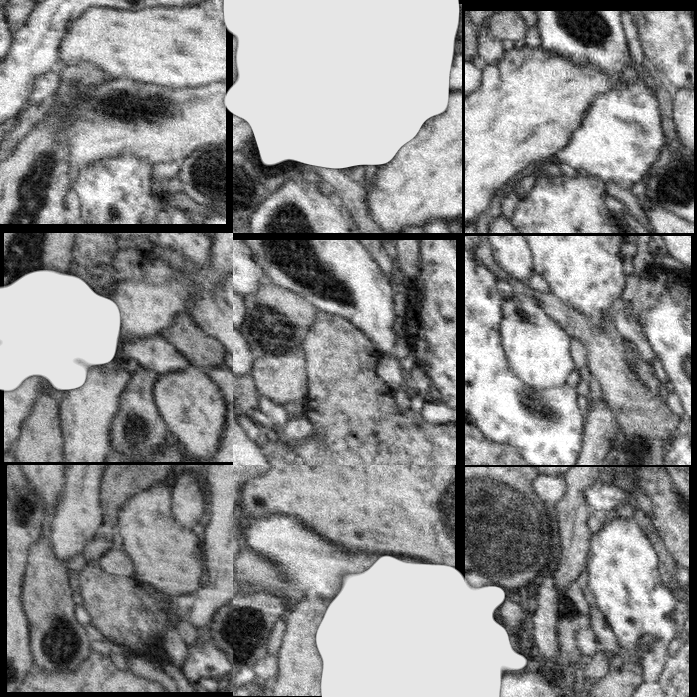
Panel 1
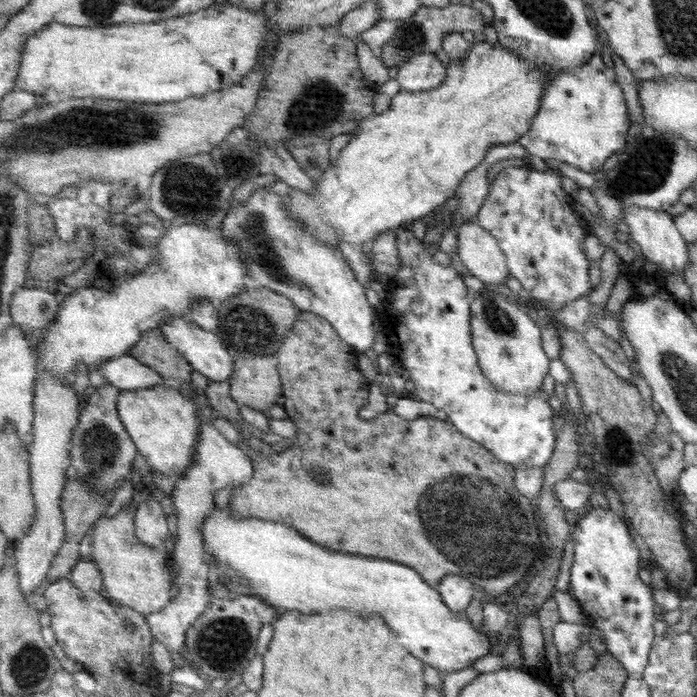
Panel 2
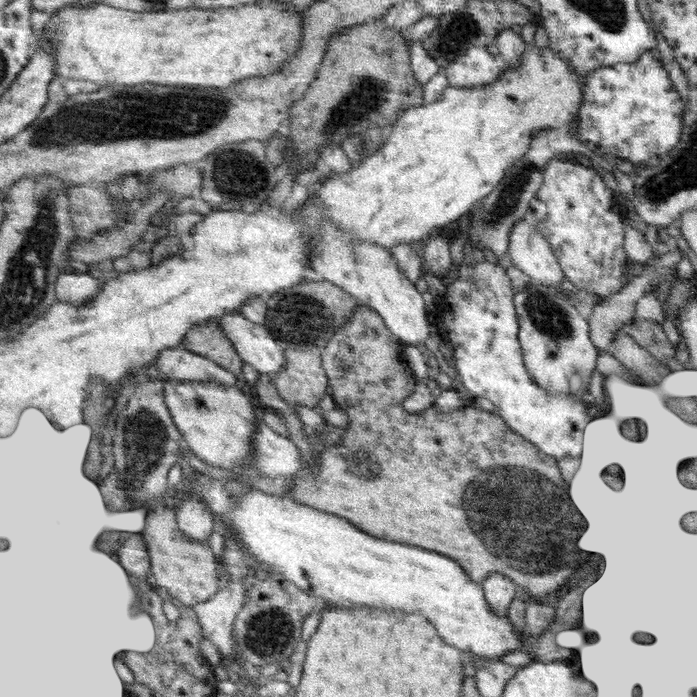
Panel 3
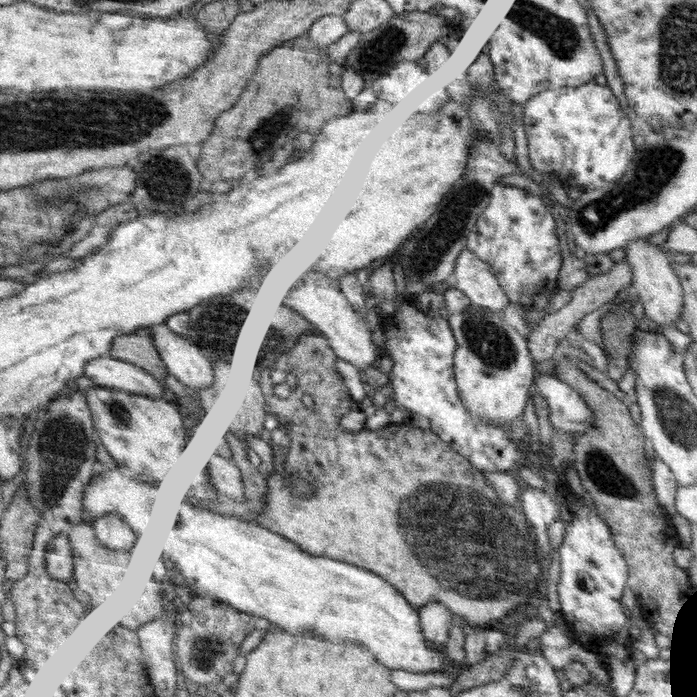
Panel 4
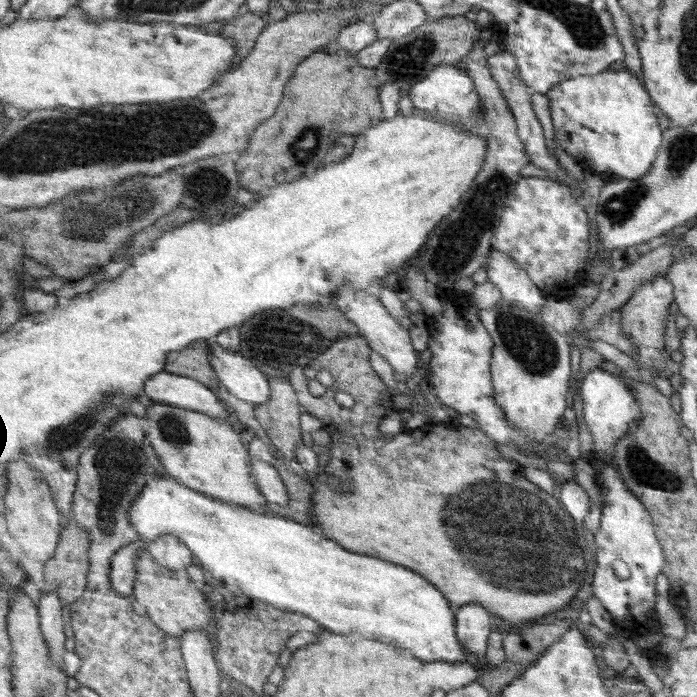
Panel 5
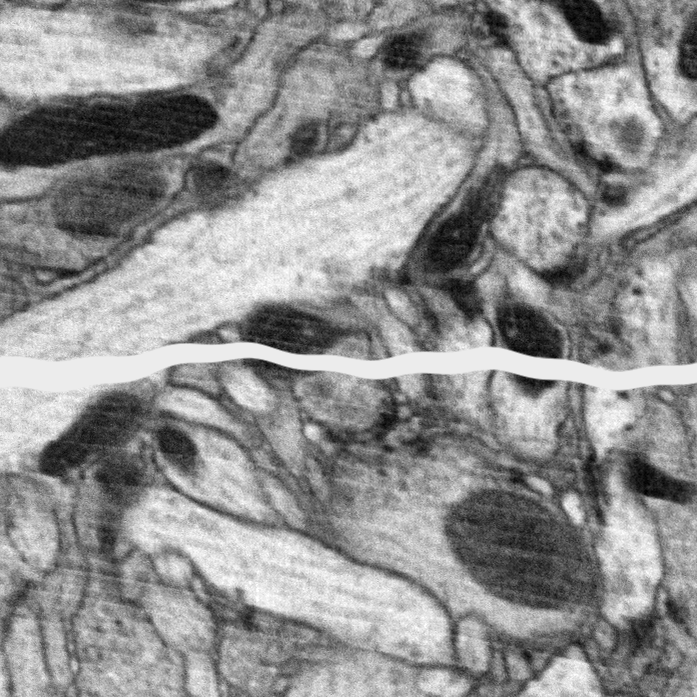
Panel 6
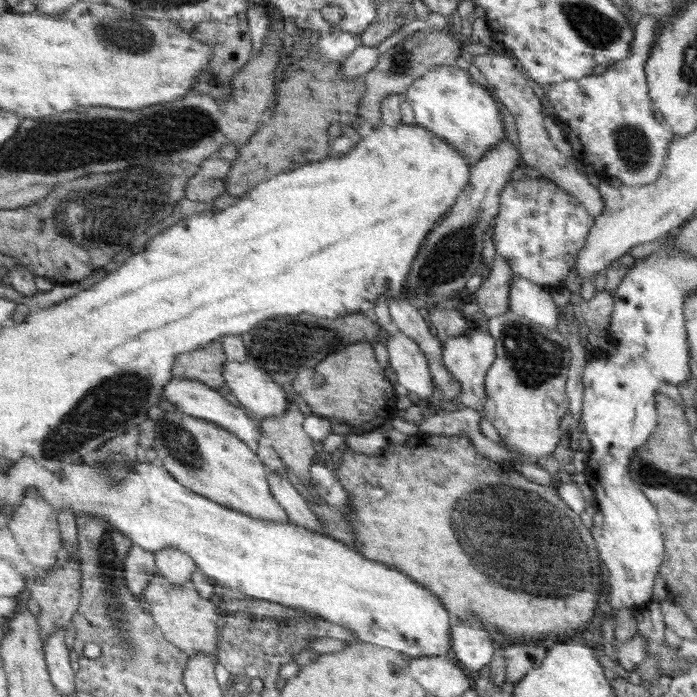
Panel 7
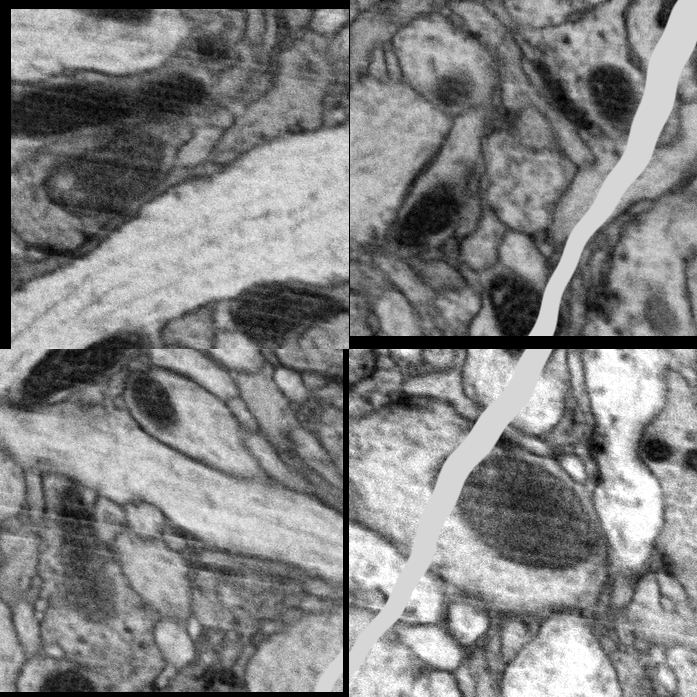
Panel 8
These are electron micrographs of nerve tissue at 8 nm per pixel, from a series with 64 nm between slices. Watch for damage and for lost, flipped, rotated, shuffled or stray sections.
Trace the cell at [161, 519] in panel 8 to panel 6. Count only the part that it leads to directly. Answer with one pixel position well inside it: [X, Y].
[177, 570]

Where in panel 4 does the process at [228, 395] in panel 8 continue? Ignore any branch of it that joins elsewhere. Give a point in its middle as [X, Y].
[107, 372]

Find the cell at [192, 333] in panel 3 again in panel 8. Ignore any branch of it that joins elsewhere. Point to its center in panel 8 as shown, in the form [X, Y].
[197, 330]

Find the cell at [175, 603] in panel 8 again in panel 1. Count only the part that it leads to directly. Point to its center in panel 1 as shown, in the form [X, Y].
[166, 554]

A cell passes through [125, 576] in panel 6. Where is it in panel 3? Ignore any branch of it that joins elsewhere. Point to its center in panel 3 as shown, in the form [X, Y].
[132, 555]

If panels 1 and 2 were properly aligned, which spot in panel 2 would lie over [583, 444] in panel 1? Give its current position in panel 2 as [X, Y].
[557, 440]

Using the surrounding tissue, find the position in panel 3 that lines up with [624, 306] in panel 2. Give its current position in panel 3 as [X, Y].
[670, 302]

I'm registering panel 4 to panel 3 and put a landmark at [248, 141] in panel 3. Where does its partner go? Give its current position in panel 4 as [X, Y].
[175, 149]

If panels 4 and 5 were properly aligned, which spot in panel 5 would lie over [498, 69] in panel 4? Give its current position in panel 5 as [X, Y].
[522, 61]

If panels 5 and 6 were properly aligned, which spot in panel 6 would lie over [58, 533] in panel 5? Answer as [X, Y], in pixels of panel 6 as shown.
[59, 542]

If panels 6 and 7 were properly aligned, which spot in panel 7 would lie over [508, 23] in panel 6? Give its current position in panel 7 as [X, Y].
[508, 31]

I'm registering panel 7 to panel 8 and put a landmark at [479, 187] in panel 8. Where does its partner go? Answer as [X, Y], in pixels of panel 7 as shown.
[494, 238]

